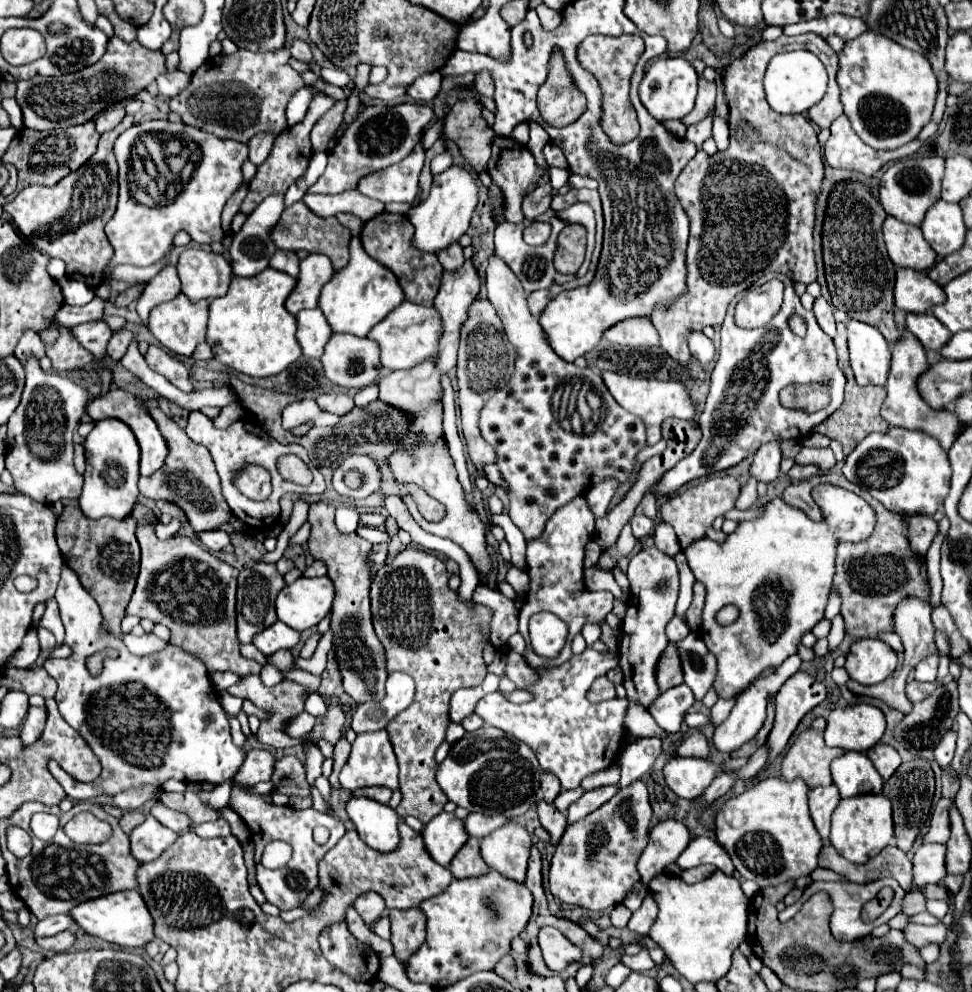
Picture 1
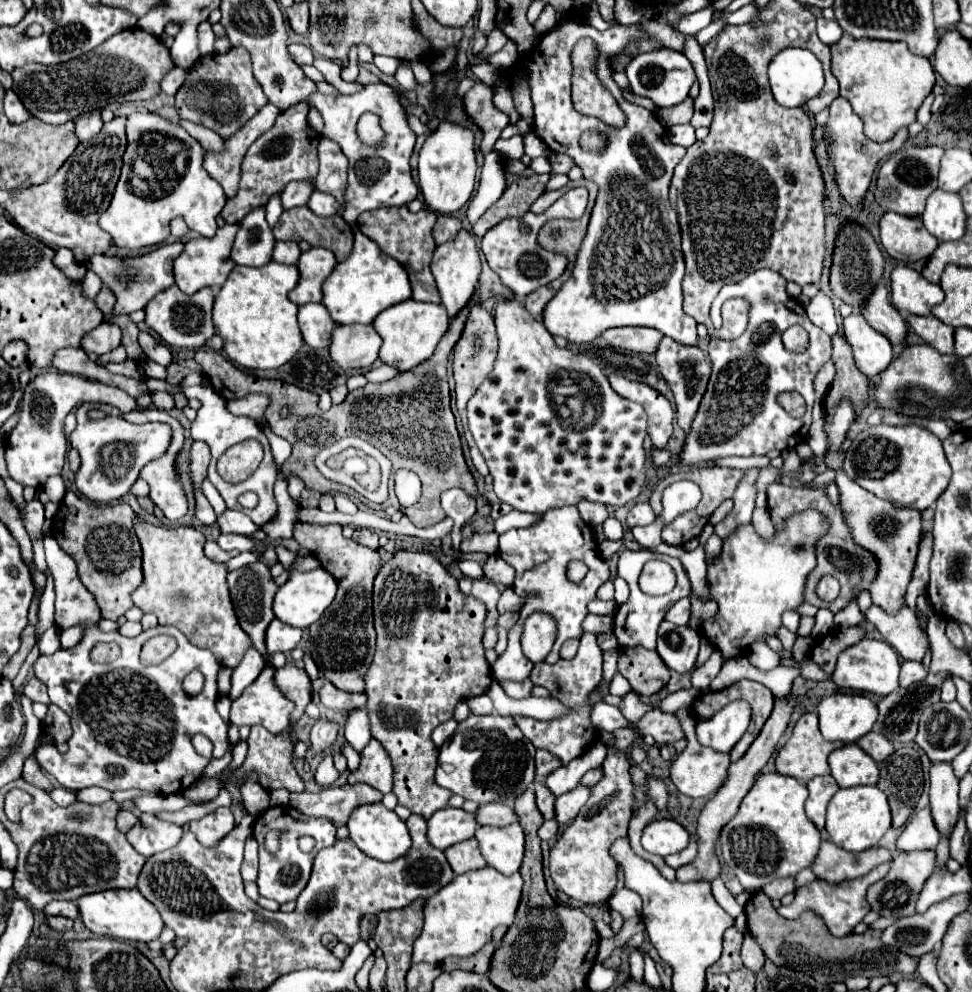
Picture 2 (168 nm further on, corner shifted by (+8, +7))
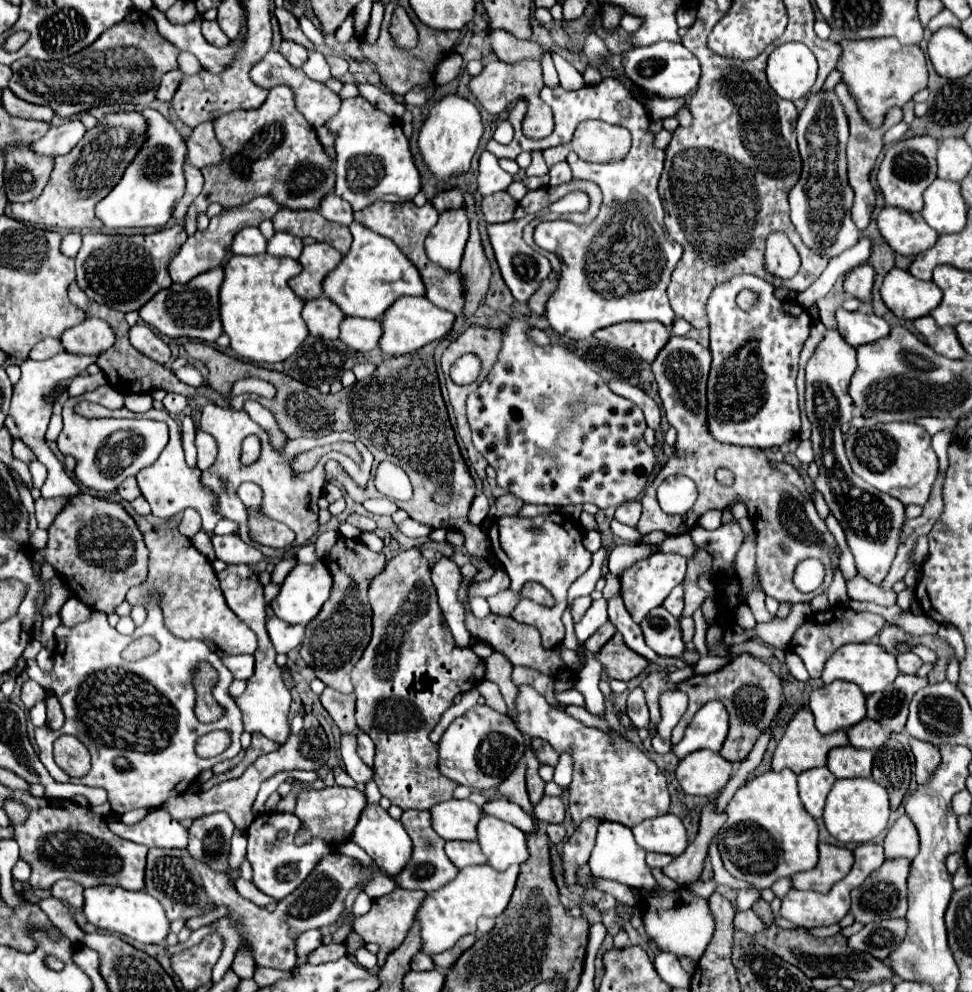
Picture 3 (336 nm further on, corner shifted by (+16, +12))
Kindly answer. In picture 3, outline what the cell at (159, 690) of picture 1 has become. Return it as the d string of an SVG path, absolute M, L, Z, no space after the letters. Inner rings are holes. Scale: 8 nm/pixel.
M152 597L144 607L148 617L140 627L136 627L132 637L110 629L106 615L94 611L90 621L80 623L74 629L66 629L62 623L56 628L56 646L52 651L54 667L50 671L42 671L34 659L26 663L28 677L56 695L66 715L60 731L34 731L40 761L56 781L106 789L116 815L122 815L134 807L160 807L180 781L192 783L204 769L212 769L216 763L230 759L240 751L242 717L234 699L228 695L228 685L234 679L232 673L206 643L174 637L162 621L162 611L156 597ZM150 633L160 633L160 649L136 663L124 661L120 653L138 635ZM196 661L208 661L218 673L218 683L216 689L212 689L212 697L224 705L224 717L220 717L220 721L200 723L192 713L192 705L196 703L196 689L192 689ZM216 729L230 733L230 747L214 759L200 759L194 751L196 739ZM62 733L76 735L92 755L92 769L82 779L64 773L52 759L52 743Z

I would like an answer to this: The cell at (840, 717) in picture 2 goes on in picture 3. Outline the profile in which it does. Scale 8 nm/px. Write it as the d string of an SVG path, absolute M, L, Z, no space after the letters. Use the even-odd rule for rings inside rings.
M834 681L810 695L810 709L814 713L816 729L820 733L834 733L850 729L866 717L866 695L848 681Z

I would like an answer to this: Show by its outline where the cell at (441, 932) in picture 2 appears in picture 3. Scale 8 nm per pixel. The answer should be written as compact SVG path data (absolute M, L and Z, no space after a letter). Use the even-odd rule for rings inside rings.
M474 865L458 871L458 877L444 885L438 891L426 895L418 909L420 921L420 937L422 937L422 953L436 955L452 945L468 933L476 933L476 921L480 917L498 917L506 909L510 895L514 891L518 877L518 865L508 867L506 871L496 871L490 865Z

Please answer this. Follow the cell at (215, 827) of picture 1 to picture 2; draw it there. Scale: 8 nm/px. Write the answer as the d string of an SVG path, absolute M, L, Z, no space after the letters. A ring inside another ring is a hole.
M218 808L212 814L190 822L188 828L202 846L214 848L234 828L234 816L228 808Z

